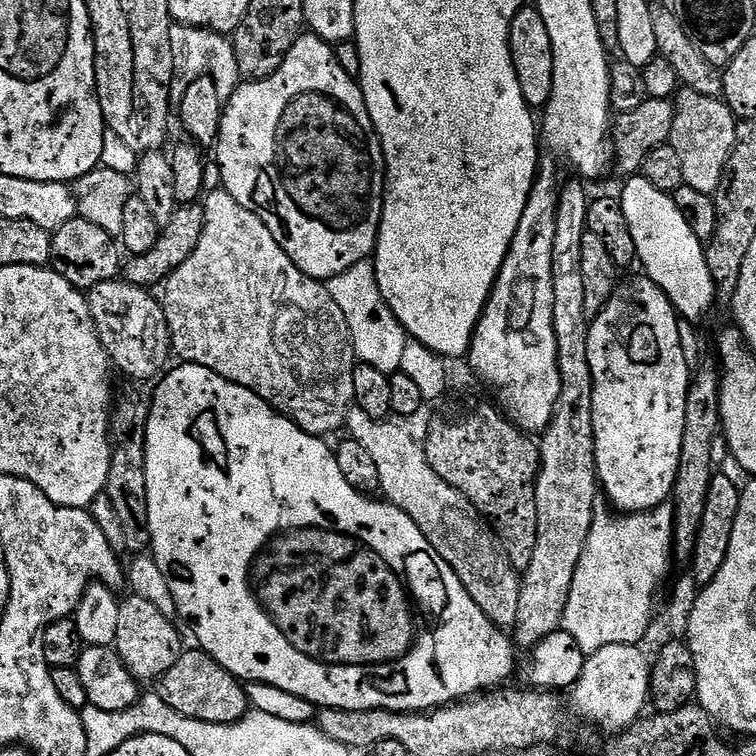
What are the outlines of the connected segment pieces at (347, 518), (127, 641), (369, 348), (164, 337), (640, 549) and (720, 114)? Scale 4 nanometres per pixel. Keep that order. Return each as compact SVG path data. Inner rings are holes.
M180 362L177 365L176 369L173 367L171 370L165 371L162 379L155 385L155 387L157 386L156 393L153 394L152 400L150 399L148 410L146 502L150 514L150 538L152 539L150 555L156 560L163 577L166 578L167 585L170 586L170 593L177 604L179 619L189 620L192 623L192 632L196 635L197 642L200 643L197 645L203 651L207 652L209 656L213 656L237 680L278 686L278 690L286 690L290 694L298 694L298 698L306 698L310 703L315 704L317 709L378 710L381 708L391 712L430 712L437 708L443 708L445 704L455 704L466 700L469 696L475 696L477 693L495 690L505 682L511 681L508 679L511 678L512 671L516 668L516 654L518 654L513 641L503 631L497 630L490 622L490 618L486 618L486 614L482 614L478 602L474 602L474 598L470 598L470 594L466 594L458 574L454 574L454 570L450 570L450 566L442 558L442 554L438 554L438 550L434 550L434 546L430 546L430 542L426 542L426 534L422 534L422 530L418 530L418 526L414 526L414 518L410 518L410 514L398 510L398 506L389 504L383 499L369 498L365 493L354 490L354 486L350 486L350 482L346 482L346 478L342 478L342 470L338 470L335 451L331 447L328 449L324 445L327 443L321 437L312 436L306 430L298 427L288 416L274 411L264 399L258 398L258 394L254 394L254 390L246 390L246 386L238 386L234 382L222 378L222 374L214 374L214 370L206 370L206 366L187 362Z
M126 595L120 600L118 610L118 632L114 643L116 653L122 658L126 670L138 682L155 682L160 679L185 651L186 645L180 641L180 632L175 628L173 619L166 617L154 603L140 596Z
M369 261L358 262L350 270L327 281L327 285L330 298L334 298L342 314L346 314L357 361L389 374L399 372L402 366L402 354L406 351L410 337L398 322L394 310L386 306L386 298L382 298L382 290L378 290L378 278Z
M123 278L102 282L87 293L90 314L108 359L119 371L121 368L136 380L155 381L169 367L168 359L174 356L164 305L152 295L149 289L129 284Z
M671 503L660 504L649 512L617 514L607 511L597 511L592 519L582 558L578 558L578 570L574 570L574 582L562 623L563 631L568 632L586 654L602 650L602 646L641 643L640 639L647 634L648 623L652 620L652 599L656 596L656 587L667 574L668 567L674 564L676 510Z
M684 88L675 97L674 103L676 113L670 143L674 150L678 150L684 183L694 190L702 190L702 194L712 196L720 189L730 154L736 145L736 115L729 110L723 99L706 98L706 94L698 94L689 88Z

